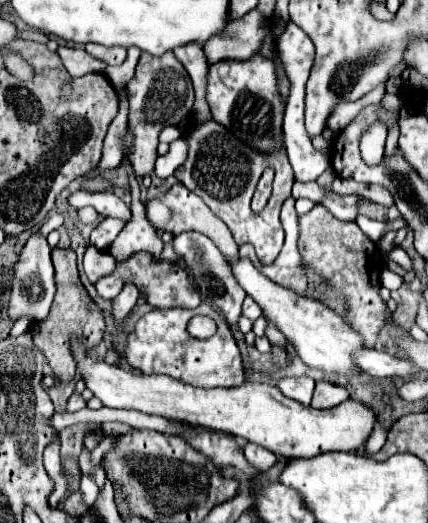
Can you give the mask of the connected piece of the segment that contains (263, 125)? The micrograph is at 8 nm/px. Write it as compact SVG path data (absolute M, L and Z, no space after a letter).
M253 56L249 60L221 60L209 66L205 98L213 118L229 128L239 140L245 140L251 148L271 152L281 144L283 104L277 92L277 76L273 60L265 56Z

